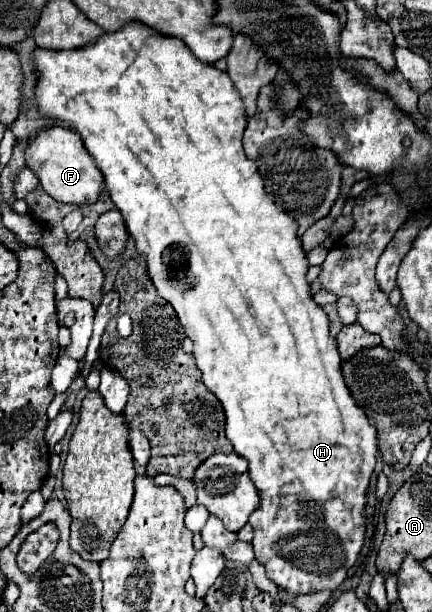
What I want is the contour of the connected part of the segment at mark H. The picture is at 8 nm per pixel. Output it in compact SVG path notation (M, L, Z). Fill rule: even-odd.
M134 20L134 22L128 22L124 28L120 28L120 30L116 30L116 32L104 32L102 36L98 36L96 42L90 42L90 44L86 44L86 46L82 46L82 48L72 48L72 50L46 50L46 48L36 46L36 48L32 50L32 54L30 54L30 58L32 58L32 66L34 66L34 70L36 70L36 76L38 76L38 78L36 78L36 88L34 88L36 104L38 104L38 112L40 112L44 118L50 118L50 120L54 120L54 122L60 122L60 124L64 124L64 126L68 126L68 128L72 128L72 130L76 130L76 132L80 134L84 146L86 146L86 150L88 150L88 154L92 156L92 160L96 162L96 166L98 166L98 168L102 170L102 174L104 174L106 188L108 188L108 192L110 192L110 200L114 202L114 206L116 206L116 208L120 210L120 214L124 216L124 222L126 222L128 234L130 234L130 236L134 238L134 242L136 242L136 250L146 258L150 280L154 282L158 294L160 294L164 300L168 300L168 302L172 304L172 308L176 310L176 314L178 314L178 318L180 318L180 322L182 322L182 326L184 326L186 336L192 338L192 342L194 342L194 358L196 358L196 366L198 366L200 372L202 372L202 382L206 384L206 388L208 388L210 392L216 394L216 398L218 398L218 400L222 402L222 406L224 406L224 414L226 414L226 436L228 436L228 440L232 442L234 452L248 460L248 472L250 472L250 478L252 478L252 482L254 482L254 486L256 486L256 490L258 490L258 494L260 494L260 506L250 514L250 520L248 520L248 524L252 524L252 528L254 528L254 540L252 540L252 546L254 546L254 552L256 552L256 560L266 568L266 576L268 576L270 580L274 580L278 586L282 586L282 588L286 588L286 590L290 590L290 592L294 592L294 594L308 594L308 592L334 590L334 588L338 588L338 586L344 582L348 570L354 566L354 562L356 562L356 558L358 558L358 554L360 554L360 550L362 550L362 542L364 542L364 506L366 506L366 490L368 490L370 476L372 476L372 470L374 470L374 464L376 464L376 454L378 454L376 430L374 430L374 426L370 426L370 422L368 422L364 410L356 406L354 398L350 396L350 392L348 392L348 388L346 388L346 382L344 382L344 378L342 378L342 370L340 370L342 358L340 358L340 354L338 354L338 350L336 350L336 340L334 340L334 338L330 336L330 332L328 332L328 324L330 324L330 322L328 322L328 316L326 316L326 312L322 310L322 306L318 306L318 304L312 300L312 296L310 296L310 292L308 292L308 282L306 282L308 262L306 262L306 252L302 250L300 240L296 238L296 222L294 222L294 220L292 220L284 210L278 210L278 208L274 206L274 200L272 200L270 194L264 190L264 184L262 184L262 178L260 178L258 166L256 166L252 160L248 160L246 154L244 154L244 150L242 150L242 132L244 132L244 128L246 128L244 104L242 104L238 92L234 90L230 76L228 76L226 72L218 70L218 68L212 66L212 64L206 64L206 62L196 60L196 56L188 50L188 46L186 46L180 38L166 36L166 34L158 34L156 30L144 26L142 22L136 22L136 20Z

